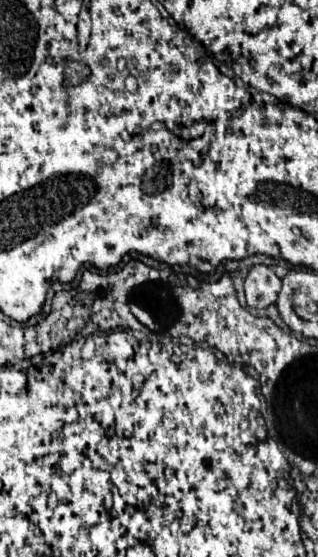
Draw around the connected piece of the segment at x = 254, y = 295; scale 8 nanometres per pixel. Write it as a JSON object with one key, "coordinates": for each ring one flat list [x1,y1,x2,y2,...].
{"coordinates":[[254,266,244,280,244,290,250,308,268,308,280,292,280,278,268,266]]}

